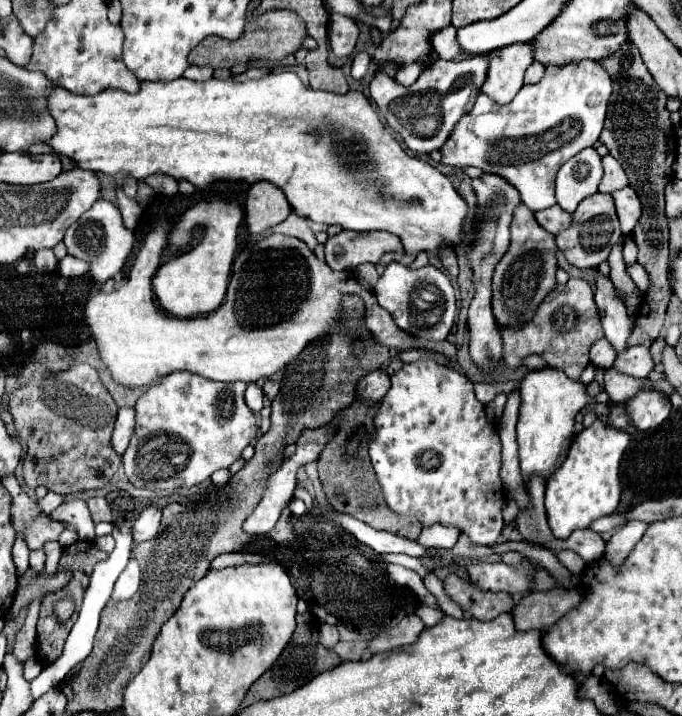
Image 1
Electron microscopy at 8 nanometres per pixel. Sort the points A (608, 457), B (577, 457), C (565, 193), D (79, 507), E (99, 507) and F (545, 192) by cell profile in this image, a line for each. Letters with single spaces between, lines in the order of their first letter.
A B
C
D
E
F

